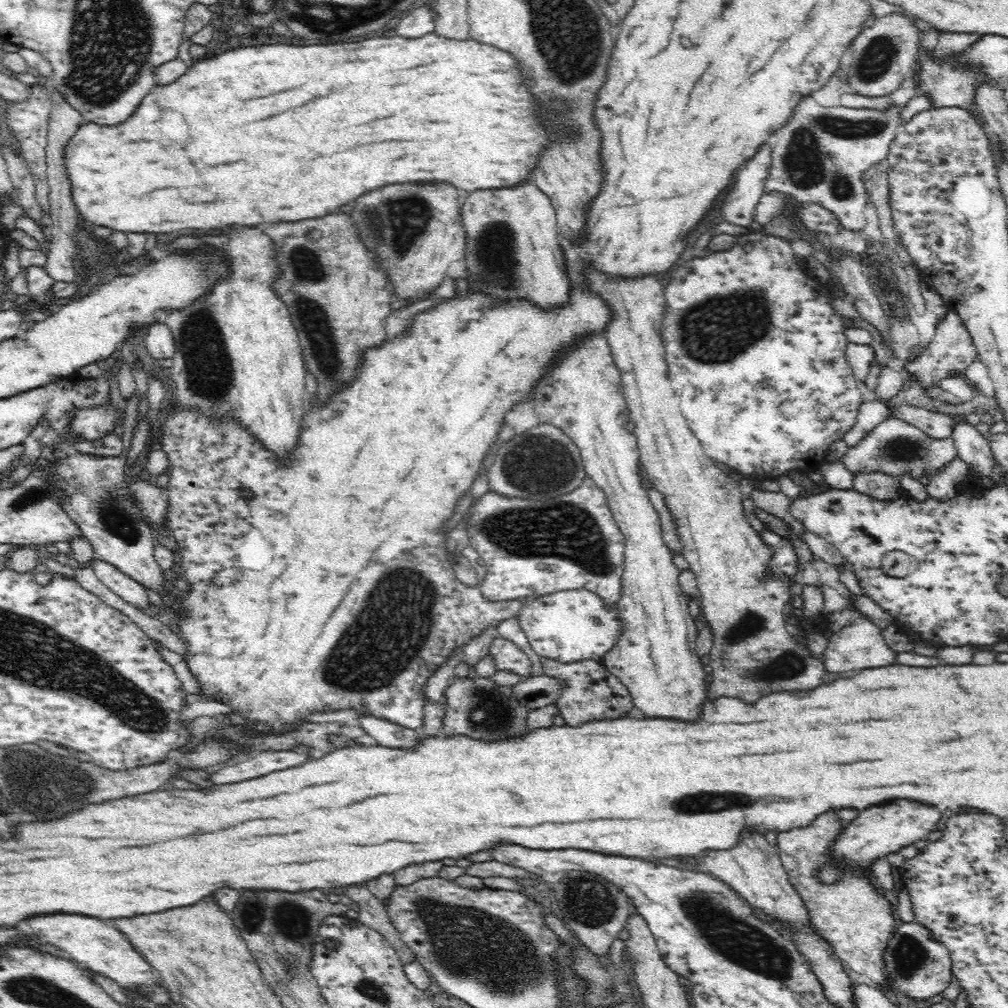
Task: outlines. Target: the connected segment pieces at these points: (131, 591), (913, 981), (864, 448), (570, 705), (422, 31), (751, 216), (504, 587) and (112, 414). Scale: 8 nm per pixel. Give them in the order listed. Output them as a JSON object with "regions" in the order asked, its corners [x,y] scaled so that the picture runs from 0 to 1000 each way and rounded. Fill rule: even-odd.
{"regions":[[[[94,554],[87,562],[91,563],[95,572],[107,584],[125,595],[125,597],[128,597],[135,603],[141,603],[141,605],[147,605],[147,603],[151,602],[149,601],[149,595],[147,594],[144,583],[133,576],[132,573],[129,573],[129,571],[121,568],[113,561]]],[[[895,915],[881,933],[877,944],[877,961],[883,969],[884,980],[905,991],[921,991],[937,984],[944,972],[944,951],[942,943],[925,929],[919,919],[907,915]]],[[[877,414],[865,424],[865,429],[853,438],[848,439],[847,444],[835,454],[836,464],[849,470],[850,468],[877,468],[892,474],[894,470],[905,472],[917,472],[917,470],[927,470],[933,466],[937,460],[946,456],[946,440],[942,435],[925,435],[912,425],[887,415]]],[[[536,651],[530,660],[532,668],[558,674],[562,677],[563,683],[550,699],[558,704],[558,710],[565,720],[577,720],[583,714],[611,714],[619,706],[630,703],[629,695],[621,684],[621,680],[617,679],[594,656],[554,657]]],[[[423,4],[403,16],[396,16],[385,28],[389,28],[393,36],[401,38],[417,38],[431,33],[431,11]]],[[[762,143],[733,167],[730,181],[716,204],[718,219],[730,224],[744,225],[750,215],[754,196],[760,192],[760,177],[766,167],[766,152]]],[[[585,473],[571,486],[546,496],[527,497],[486,488],[470,496],[461,518],[467,540],[482,563],[482,572],[476,579],[478,590],[490,597],[500,595],[528,595],[552,586],[579,584],[594,593],[594,597],[607,600],[617,586],[620,558],[620,534],[608,515],[602,491]]],[[[113,403],[109,407],[105,407],[105,405],[87,407],[87,409],[79,407],[75,411],[73,419],[69,419],[67,432],[73,432],[75,437],[96,438],[105,430],[113,427],[115,415],[117,415],[117,409]]]]}

